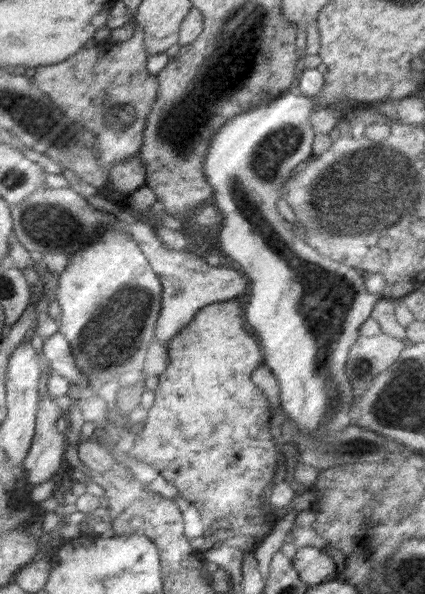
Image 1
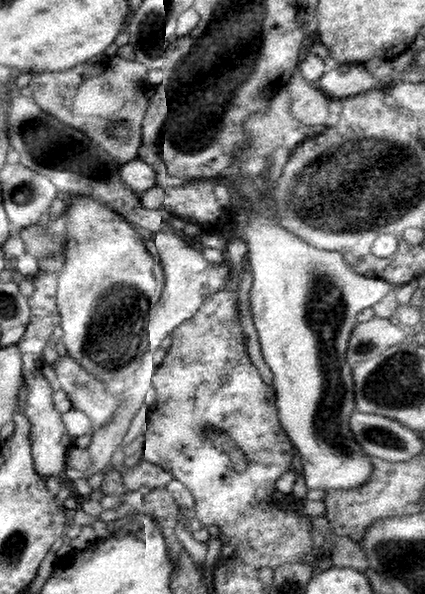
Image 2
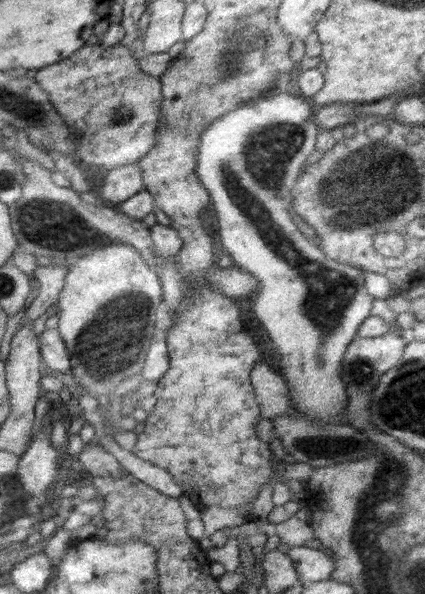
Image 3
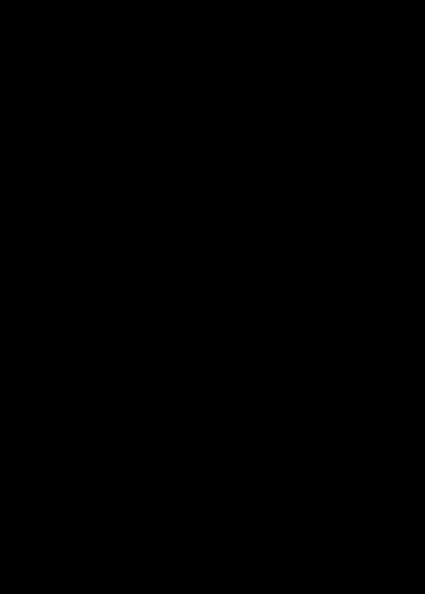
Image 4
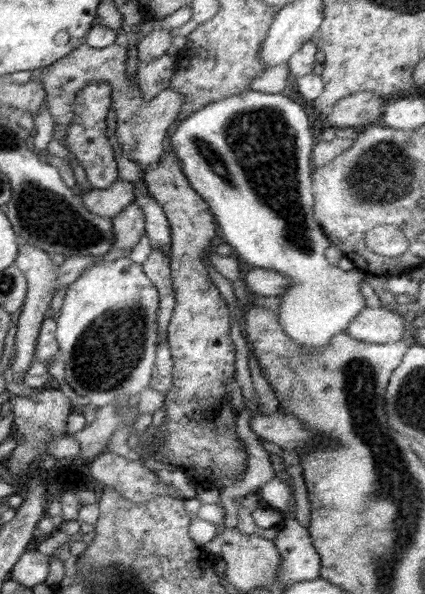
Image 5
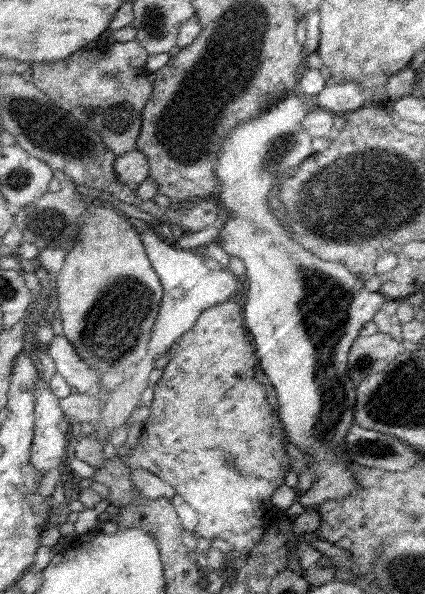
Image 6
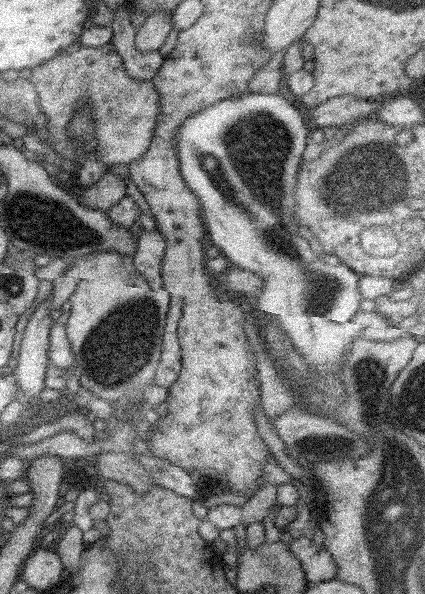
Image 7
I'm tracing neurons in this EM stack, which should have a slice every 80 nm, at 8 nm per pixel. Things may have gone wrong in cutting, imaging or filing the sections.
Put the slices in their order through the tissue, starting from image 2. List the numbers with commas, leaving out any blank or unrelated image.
2, 6, 1, 3, 7, 5

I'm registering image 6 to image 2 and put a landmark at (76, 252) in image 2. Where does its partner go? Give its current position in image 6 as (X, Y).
(75, 238)

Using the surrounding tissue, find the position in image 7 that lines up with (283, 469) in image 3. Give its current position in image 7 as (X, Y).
(293, 469)

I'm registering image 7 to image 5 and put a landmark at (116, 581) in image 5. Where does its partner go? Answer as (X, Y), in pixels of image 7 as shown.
(126, 581)

